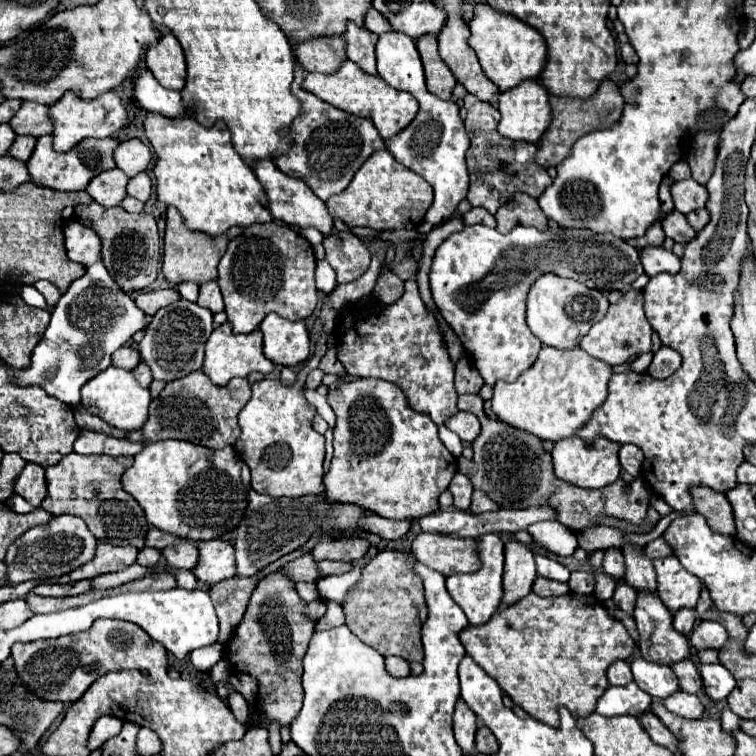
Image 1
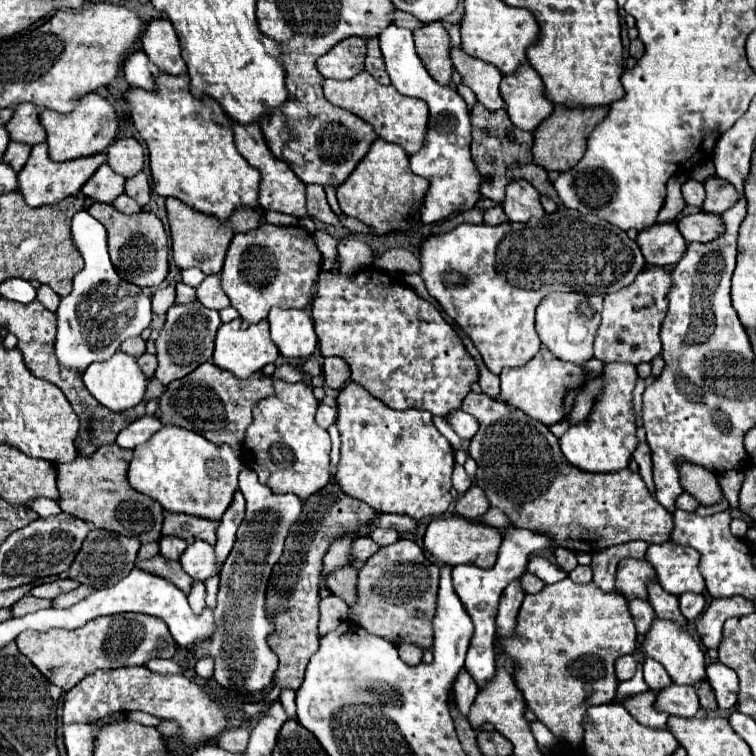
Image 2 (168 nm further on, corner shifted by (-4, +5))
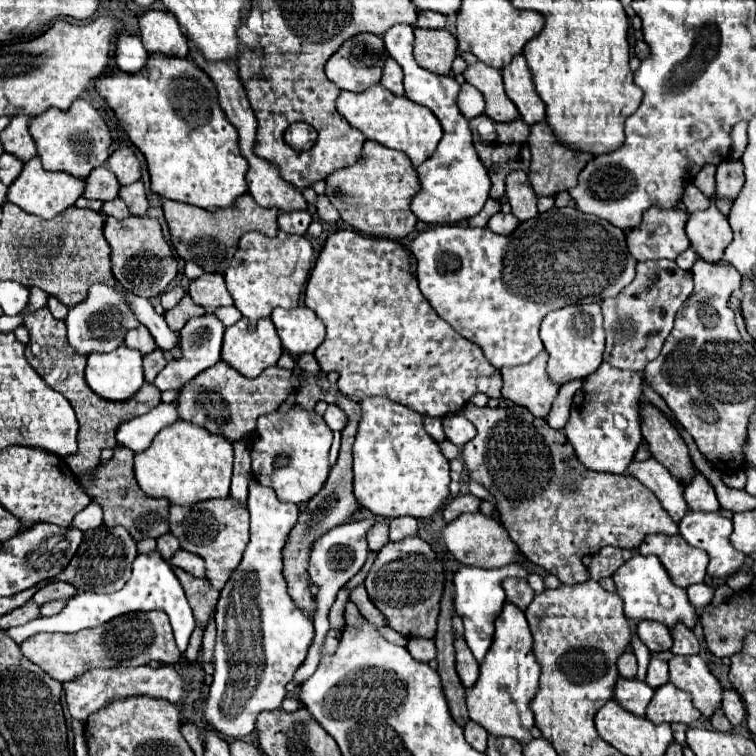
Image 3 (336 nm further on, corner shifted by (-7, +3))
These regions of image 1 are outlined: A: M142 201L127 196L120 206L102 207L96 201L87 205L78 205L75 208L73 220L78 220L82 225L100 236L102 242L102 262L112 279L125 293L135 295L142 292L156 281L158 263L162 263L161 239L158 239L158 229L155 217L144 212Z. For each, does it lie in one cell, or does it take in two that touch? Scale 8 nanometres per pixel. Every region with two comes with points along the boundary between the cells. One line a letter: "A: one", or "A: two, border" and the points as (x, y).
A: two, border (118, 206), (129, 212), (143, 212)

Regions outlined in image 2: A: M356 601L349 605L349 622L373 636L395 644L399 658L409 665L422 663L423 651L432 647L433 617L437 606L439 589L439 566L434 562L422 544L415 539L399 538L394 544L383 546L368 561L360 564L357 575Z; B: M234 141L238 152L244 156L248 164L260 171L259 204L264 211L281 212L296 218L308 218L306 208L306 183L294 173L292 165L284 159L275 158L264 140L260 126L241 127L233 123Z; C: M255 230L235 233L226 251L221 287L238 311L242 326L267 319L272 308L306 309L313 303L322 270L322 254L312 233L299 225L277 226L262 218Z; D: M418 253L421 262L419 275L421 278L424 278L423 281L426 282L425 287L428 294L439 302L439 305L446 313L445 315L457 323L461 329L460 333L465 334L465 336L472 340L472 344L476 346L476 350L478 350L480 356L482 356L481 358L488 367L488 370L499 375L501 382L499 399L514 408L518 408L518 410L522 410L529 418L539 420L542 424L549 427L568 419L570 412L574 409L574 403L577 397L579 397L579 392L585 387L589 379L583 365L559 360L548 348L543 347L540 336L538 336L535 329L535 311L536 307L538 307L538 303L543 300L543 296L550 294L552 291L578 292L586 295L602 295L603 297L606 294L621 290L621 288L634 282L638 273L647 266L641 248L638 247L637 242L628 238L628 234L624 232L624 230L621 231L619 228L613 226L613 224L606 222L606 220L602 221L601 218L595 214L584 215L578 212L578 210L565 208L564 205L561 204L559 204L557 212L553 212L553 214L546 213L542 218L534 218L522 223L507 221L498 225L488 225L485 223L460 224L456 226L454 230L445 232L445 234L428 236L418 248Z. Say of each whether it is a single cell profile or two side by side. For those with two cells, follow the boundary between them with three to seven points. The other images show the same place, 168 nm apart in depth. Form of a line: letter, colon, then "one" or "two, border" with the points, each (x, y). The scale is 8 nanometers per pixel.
A: two, border (396, 646), (401, 643), (411, 643), (423, 650)
B: one
C: one
D: two, border (542, 346), (526, 363), (518, 367), (507, 366), (499, 375)

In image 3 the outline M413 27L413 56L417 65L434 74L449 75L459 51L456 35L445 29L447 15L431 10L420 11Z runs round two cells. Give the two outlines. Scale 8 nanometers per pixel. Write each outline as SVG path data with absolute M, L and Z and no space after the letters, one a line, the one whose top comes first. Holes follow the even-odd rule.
M431 10L420 11L413 27L424 29L445 29L447 28L447 15Z
M414 27L413 56L421 68L434 74L449 75L457 55L457 38L449 30Z

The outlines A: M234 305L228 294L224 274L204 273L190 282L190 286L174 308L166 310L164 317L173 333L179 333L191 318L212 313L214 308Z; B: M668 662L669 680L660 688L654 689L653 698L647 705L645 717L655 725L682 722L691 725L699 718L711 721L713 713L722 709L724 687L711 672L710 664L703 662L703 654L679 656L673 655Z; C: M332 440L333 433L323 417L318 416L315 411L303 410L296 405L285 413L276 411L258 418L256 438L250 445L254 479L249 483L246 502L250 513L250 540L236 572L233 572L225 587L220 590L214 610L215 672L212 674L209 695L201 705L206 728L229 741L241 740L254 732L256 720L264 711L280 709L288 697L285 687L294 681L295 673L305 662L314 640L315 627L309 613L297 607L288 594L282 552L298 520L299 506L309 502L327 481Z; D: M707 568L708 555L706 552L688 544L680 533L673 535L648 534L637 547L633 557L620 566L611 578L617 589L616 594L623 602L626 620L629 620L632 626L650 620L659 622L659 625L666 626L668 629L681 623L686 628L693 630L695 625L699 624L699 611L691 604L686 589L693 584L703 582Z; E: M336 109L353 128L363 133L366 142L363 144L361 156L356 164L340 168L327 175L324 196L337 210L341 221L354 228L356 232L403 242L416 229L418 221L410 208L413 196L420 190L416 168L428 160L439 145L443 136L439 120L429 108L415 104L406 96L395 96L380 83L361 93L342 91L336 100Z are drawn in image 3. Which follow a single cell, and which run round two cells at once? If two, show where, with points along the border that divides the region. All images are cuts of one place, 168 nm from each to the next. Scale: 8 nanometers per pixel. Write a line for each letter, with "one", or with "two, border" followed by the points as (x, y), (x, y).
A: two, border (187, 291), (197, 303), (208, 312)
B: two, border (670, 682), (689, 694), (692, 705), (703, 717)
C: two, border (253, 479), (268, 486), (281, 501), (289, 501), (298, 506)
D: two, border (635, 551), (643, 555), (653, 554), (666, 569), (672, 581), (685, 589)
E: two, border (366, 140), (378, 141), (387, 147), (402, 151), (415, 169)

